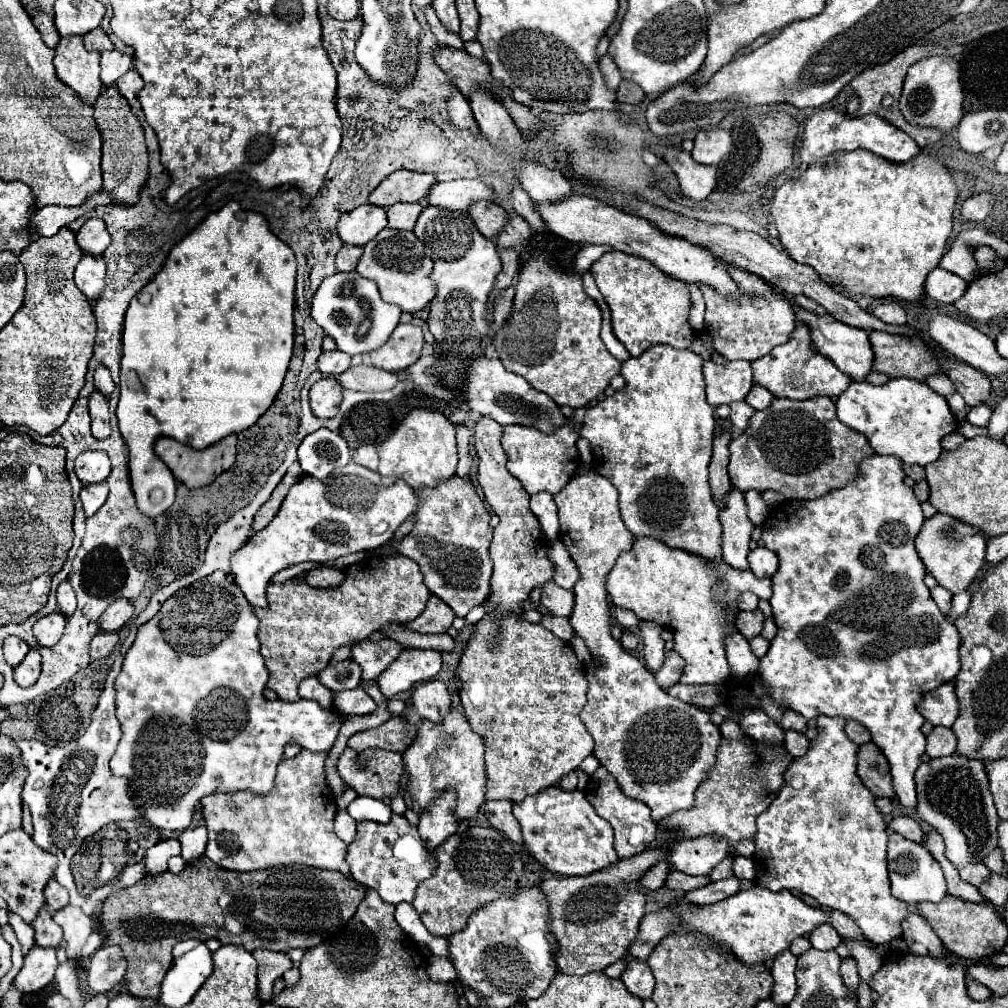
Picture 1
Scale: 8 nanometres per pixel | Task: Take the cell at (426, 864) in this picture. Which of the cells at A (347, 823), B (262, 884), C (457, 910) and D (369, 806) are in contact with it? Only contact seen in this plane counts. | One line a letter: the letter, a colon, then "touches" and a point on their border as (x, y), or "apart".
A: touches (355, 834)
B: touches (355, 880)
C: touches (426, 878)
D: touches (375, 821)

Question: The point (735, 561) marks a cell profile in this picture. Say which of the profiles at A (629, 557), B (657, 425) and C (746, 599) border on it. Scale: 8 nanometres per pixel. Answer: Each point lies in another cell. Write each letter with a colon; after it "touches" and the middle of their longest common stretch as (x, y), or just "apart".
A: touches (733, 567)
B: touches (721, 534)
C: apart

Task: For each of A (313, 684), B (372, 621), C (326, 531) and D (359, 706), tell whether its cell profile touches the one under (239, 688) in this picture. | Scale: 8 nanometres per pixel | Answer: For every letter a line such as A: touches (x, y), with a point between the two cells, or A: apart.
A: touches (316, 702)
B: touches (260, 645)
C: touches (240, 589)
D: touches (339, 711)

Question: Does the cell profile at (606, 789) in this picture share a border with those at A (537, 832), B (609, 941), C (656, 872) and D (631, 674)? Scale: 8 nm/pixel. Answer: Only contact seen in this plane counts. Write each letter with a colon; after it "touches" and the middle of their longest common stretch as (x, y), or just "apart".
A: touches (605, 820)
B: touches (633, 855)
C: apart
D: touches (627, 795)

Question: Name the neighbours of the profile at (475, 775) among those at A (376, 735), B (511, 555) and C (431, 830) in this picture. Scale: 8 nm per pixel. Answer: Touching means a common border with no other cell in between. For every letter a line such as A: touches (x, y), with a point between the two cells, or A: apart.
A: touches (413, 737)
B: touches (483, 744)
C: touches (453, 807)

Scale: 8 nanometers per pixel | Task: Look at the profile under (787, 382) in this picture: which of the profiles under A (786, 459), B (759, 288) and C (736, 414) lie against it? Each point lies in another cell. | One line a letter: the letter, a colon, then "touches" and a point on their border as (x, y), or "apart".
A: touches (803, 399)
B: touches (776, 346)
C: apart

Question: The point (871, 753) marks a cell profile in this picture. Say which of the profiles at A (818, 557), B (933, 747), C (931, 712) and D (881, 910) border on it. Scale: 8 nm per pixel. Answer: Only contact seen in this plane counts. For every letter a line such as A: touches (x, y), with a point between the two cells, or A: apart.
A: touches (888, 765)
B: apart
C: apart
D: touches (860, 778)

